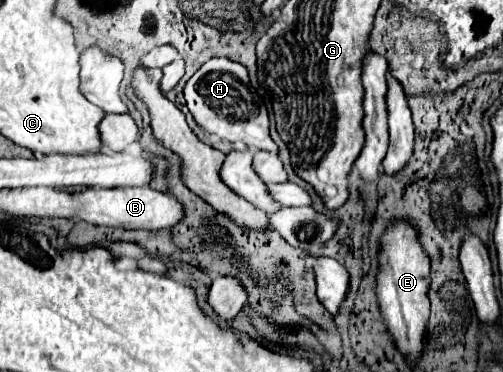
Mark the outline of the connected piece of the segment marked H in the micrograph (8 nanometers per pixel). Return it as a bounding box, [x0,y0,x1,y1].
[184,57,278,153]

